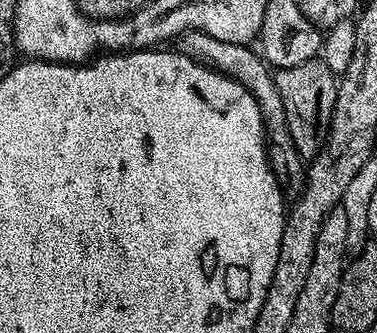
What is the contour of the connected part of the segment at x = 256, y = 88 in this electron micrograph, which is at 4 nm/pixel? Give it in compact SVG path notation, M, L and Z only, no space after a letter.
M187 30L180 34L175 40L175 50L178 54L188 56L194 62L201 63L203 66L209 66L231 77L235 82L241 83L248 92L257 100L259 111L263 113L263 121L266 129L269 131L269 138L272 143L288 141L287 123L283 121L283 105L281 104L281 94L277 92L274 75L266 61L246 43L217 40L207 33L200 30Z

